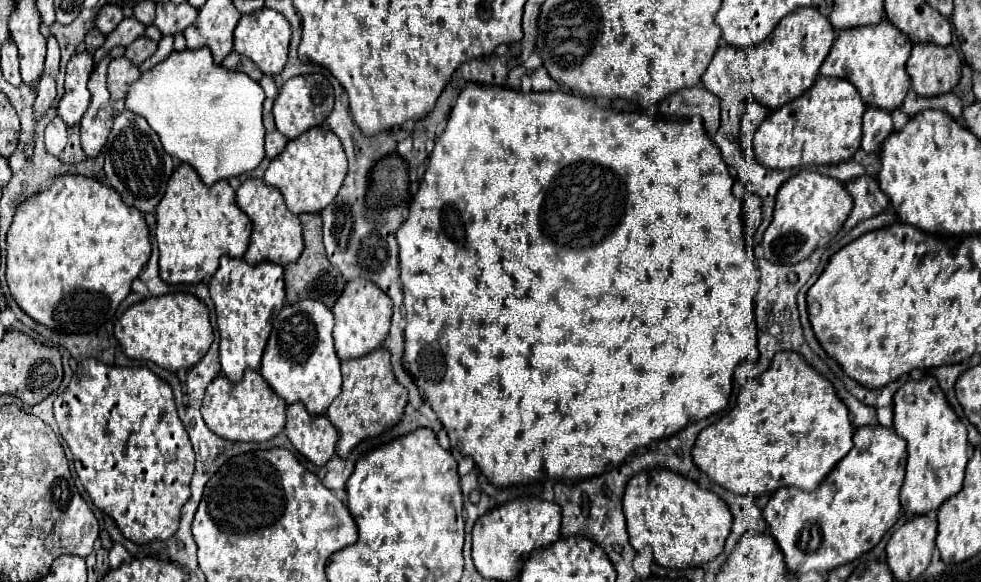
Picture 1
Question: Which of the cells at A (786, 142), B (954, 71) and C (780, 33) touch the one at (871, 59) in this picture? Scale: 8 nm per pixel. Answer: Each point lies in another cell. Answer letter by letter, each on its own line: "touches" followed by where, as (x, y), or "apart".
A: touches (850, 83)
B: touches (906, 68)
C: touches (828, 53)

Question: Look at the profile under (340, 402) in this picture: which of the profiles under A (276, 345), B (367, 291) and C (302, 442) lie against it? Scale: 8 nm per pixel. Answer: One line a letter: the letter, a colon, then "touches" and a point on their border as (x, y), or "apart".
A: touches (340, 390)
B: touches (362, 356)
C: touches (335, 430)

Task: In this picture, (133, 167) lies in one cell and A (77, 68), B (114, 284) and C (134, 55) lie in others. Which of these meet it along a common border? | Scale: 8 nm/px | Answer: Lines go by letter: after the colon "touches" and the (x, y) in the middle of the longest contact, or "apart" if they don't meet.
A: apart
B: touches (124, 201)
C: apart

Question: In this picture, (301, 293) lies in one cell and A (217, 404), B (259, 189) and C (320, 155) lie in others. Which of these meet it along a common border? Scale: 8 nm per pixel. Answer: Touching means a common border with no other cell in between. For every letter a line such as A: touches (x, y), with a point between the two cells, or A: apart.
A: apart
B: touches (302, 239)
C: touches (309, 212)

